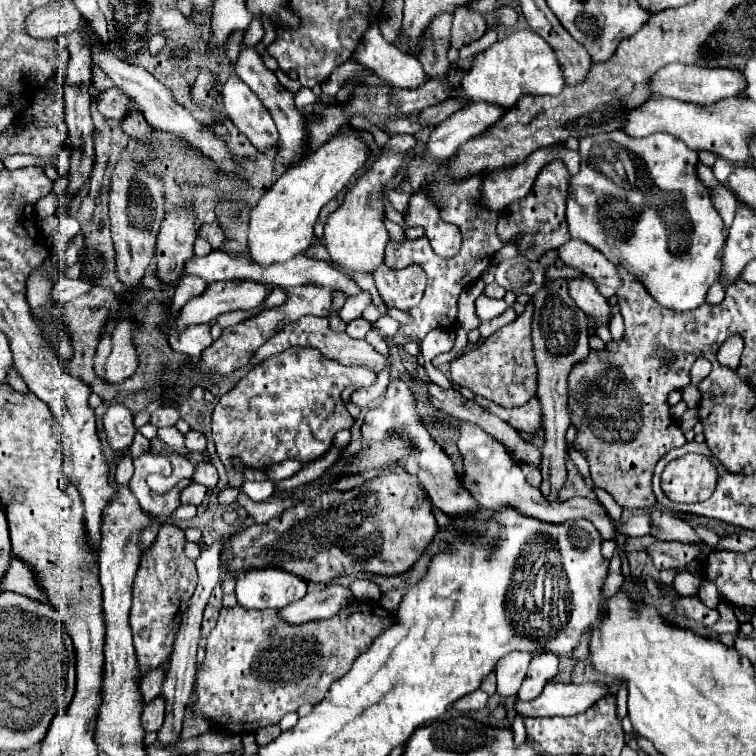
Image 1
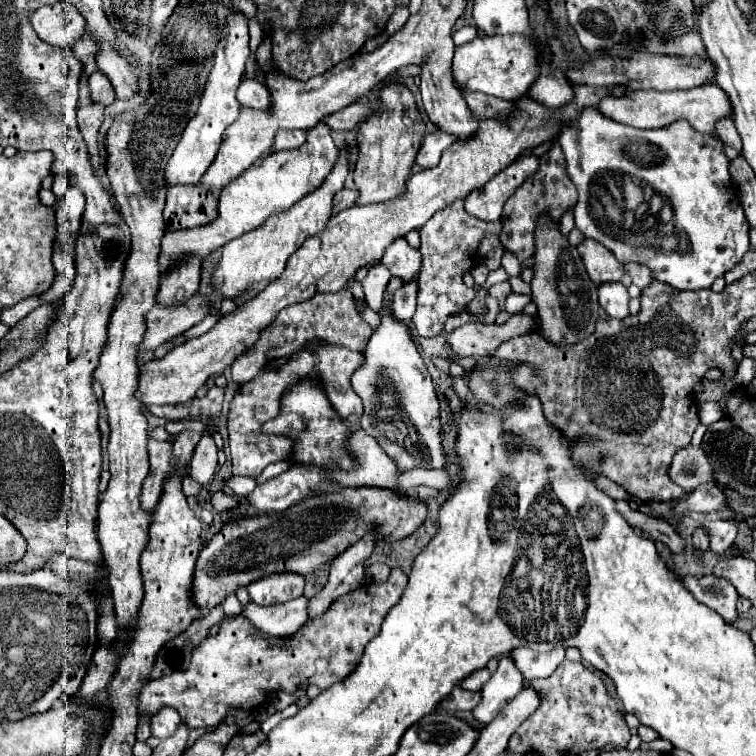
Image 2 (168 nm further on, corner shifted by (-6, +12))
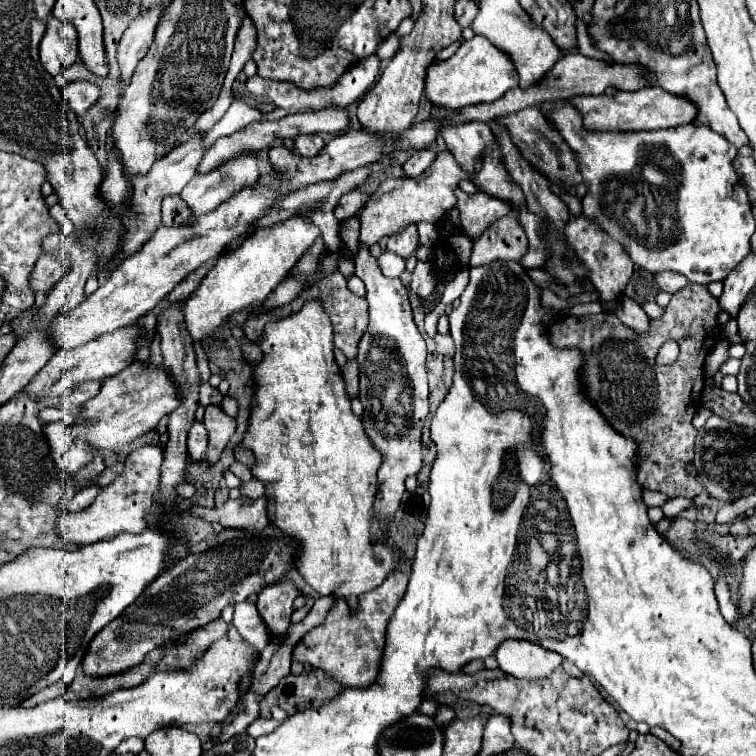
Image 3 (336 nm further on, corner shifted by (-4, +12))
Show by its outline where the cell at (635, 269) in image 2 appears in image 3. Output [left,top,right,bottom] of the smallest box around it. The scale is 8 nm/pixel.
[653,272,689,294]

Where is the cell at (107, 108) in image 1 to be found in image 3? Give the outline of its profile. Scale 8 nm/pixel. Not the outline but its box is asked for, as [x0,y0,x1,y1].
[63,80,99,114]

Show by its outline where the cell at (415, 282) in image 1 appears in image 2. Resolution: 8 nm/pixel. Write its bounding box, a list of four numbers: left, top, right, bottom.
[381,238,421,282]

